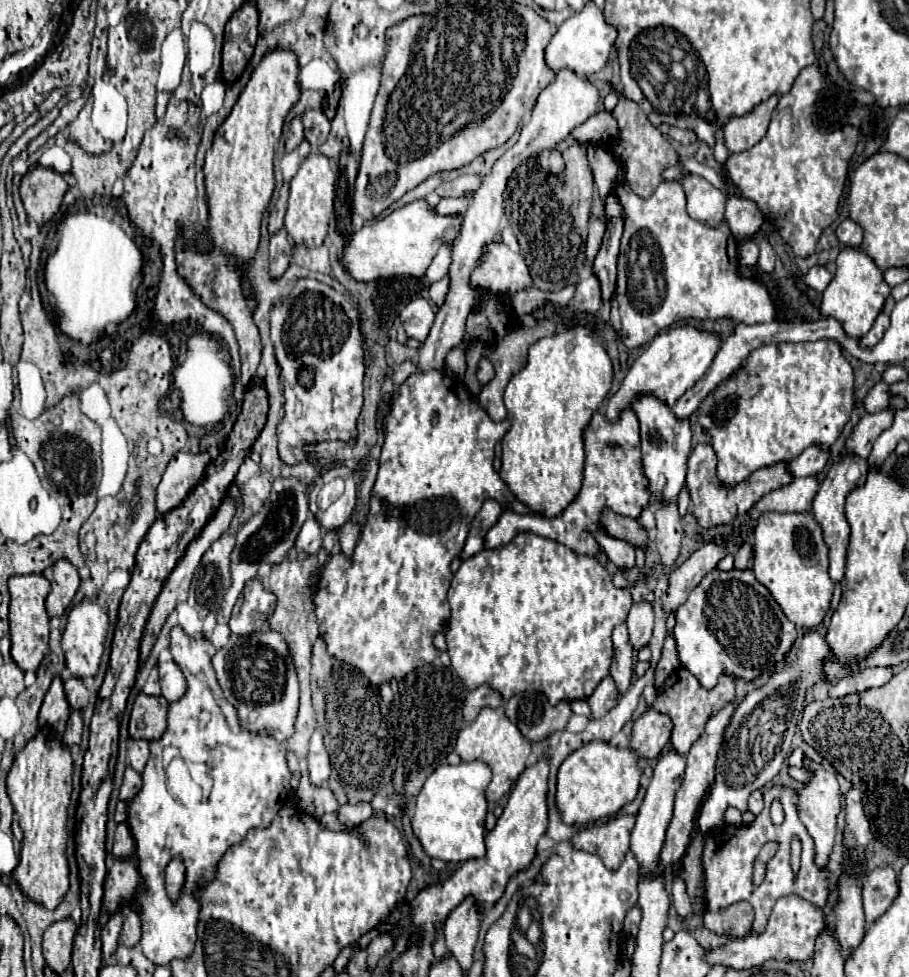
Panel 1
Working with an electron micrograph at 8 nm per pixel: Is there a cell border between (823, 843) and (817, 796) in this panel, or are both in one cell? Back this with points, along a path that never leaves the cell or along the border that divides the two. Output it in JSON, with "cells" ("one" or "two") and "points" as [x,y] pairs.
{"cells":"one","points":[[823,820]]}

